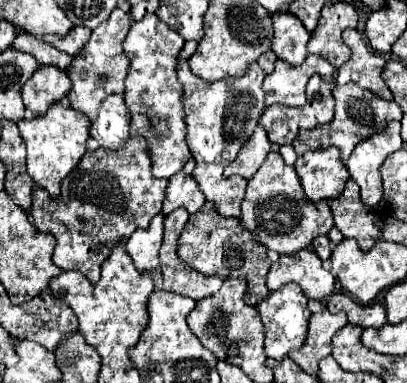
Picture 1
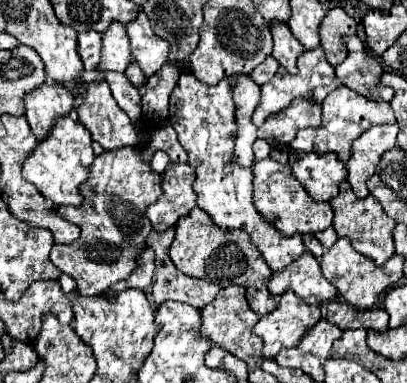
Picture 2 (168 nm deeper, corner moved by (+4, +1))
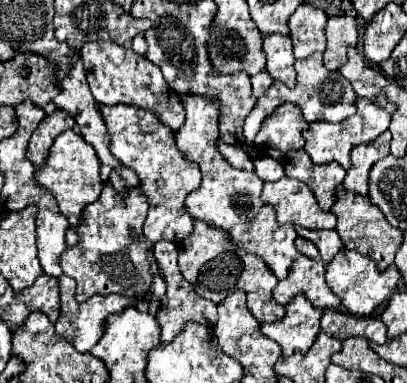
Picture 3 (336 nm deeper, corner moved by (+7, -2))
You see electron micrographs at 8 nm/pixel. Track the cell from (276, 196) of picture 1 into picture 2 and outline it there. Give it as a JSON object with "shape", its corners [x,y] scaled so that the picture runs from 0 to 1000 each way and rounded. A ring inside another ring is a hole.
{"shape":[[[644,415],[619,431],[624,452],[624,499],[619,499],[619,530],[639,551],[639,561],[673,587],[693,614],[747,614],[747,608],[786,608],[801,593],[816,587],[821,551],[811,530],[781,530],[762,520],[762,509],[747,499],[747,488],[732,478],[722,452],[708,431],[678,426],[673,415]]]}

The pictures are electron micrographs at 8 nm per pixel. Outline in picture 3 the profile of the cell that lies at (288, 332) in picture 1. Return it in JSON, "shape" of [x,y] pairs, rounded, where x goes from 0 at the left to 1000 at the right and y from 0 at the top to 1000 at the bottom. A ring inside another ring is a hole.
{"shape":[[[735,768],[710,799],[705,820],[690,841],[641,846],[641,867],[676,888],[695,909],[695,930],[715,930],[725,919],[749,924],[784,872],[784,830],[794,809],[774,804],[749,768]]]}

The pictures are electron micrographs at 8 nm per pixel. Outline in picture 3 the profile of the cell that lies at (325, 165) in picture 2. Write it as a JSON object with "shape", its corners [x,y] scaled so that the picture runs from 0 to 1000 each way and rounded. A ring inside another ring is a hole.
{"shape":[[[715,392],[686,423],[695,428],[700,454],[710,465],[749,475],[769,496],[789,548],[799,554],[813,548],[823,527],[823,496],[848,465],[848,444],[833,428],[823,423],[794,433],[769,428],[769,418],[754,407],[749,392]]]}

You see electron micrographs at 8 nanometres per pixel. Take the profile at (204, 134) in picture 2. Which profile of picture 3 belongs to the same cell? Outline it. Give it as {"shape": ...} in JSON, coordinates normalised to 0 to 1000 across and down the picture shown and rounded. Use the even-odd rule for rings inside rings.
{"shape":[[[445,256],[459,313],[445,329],[445,339],[430,345],[435,386],[455,413],[489,428],[499,449],[499,475],[489,496],[479,496],[459,522],[459,554],[474,574],[499,574],[518,595],[538,595],[568,616],[568,627],[592,642],[597,653],[636,668],[656,700],[681,721],[700,726],[710,715],[710,700],[720,679],[730,679],[735,658],[725,648],[730,606],[715,585],[686,585],[671,538],[651,533],[641,522],[646,475],[622,449],[592,449],[553,413],[543,413],[528,371],[533,371],[533,266],[514,266],[514,256]]]}

